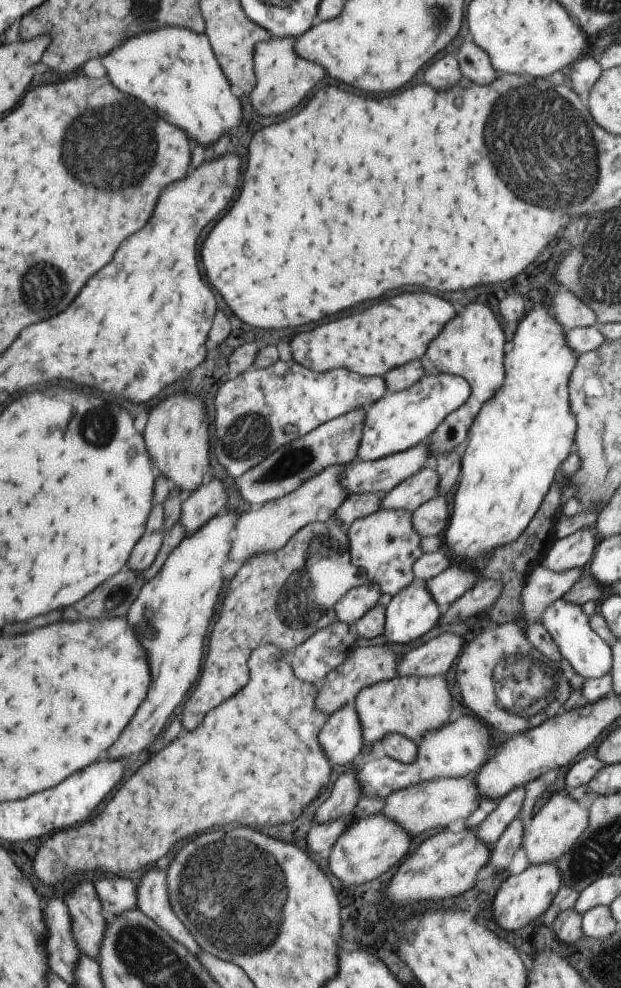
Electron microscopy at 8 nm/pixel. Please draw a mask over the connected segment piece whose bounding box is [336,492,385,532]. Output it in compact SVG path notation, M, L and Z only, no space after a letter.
M364 492L364 494L351 495L347 502L340 507L336 517L340 518L346 529L350 532L351 526L356 520L366 518L374 512L378 512L382 509L382 498L384 498L384 492Z

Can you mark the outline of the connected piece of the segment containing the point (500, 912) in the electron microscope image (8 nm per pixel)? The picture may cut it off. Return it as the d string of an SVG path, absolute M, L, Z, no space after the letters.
M556 863L530 864L520 874L511 876L496 895L496 920L500 920L500 928L514 932L542 916L551 906L562 882L563 876Z

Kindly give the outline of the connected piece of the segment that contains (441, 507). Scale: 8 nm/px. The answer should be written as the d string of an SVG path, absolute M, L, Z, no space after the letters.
M446 495L431 498L413 510L412 514L414 530L421 537L438 536L449 519Z

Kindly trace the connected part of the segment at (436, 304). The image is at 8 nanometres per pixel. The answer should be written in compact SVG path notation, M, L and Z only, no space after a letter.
M404 292L374 306L344 316L336 322L318 326L292 340L296 360L315 370L328 372L336 368L350 368L362 376L386 376L402 364L421 360L436 336L456 316L452 304L430 292Z

